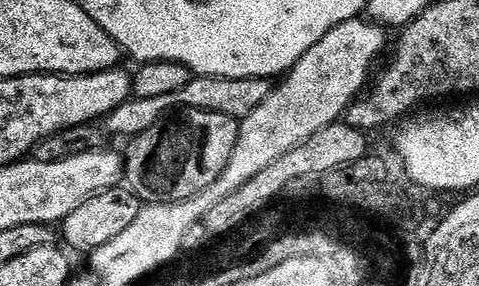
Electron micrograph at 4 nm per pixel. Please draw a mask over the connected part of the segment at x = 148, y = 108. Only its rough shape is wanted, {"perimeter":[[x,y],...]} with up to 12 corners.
{"perimeter":[[194,76],[172,96],[135,98],[104,119],[107,135],[139,138],[185,108],[243,119],[268,78]]}

